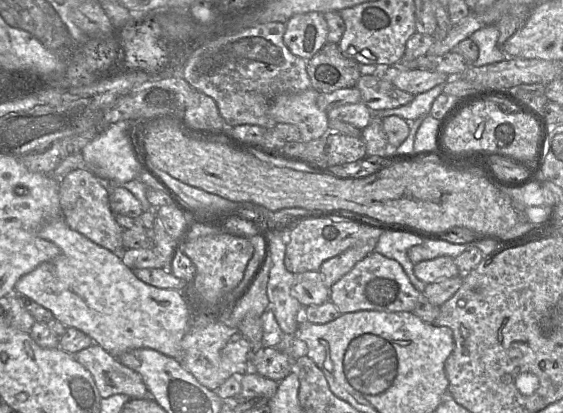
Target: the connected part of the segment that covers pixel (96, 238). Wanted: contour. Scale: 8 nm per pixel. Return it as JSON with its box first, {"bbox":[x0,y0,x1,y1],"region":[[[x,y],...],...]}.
{"bbox":[59,168,124,252],"region":[[[87,168],[68,173],[60,182],[59,199],[61,215],[67,225],[111,252],[124,252],[123,227],[116,220],[109,206],[110,186]]]}

